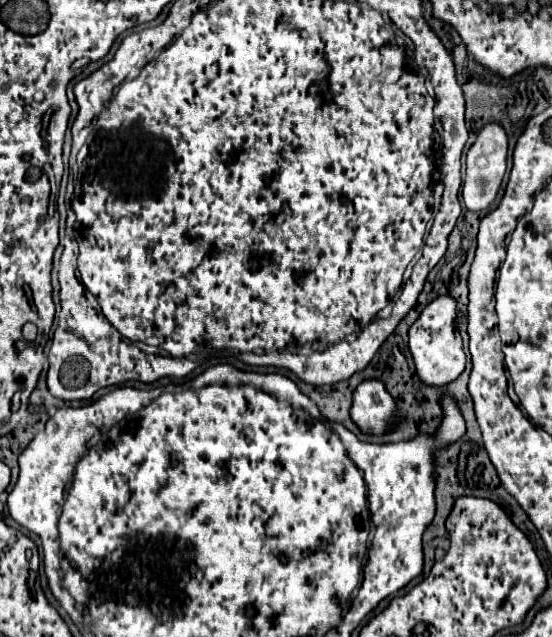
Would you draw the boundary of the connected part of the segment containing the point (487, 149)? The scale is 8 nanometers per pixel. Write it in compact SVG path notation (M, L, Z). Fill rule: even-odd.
M487 124L479 132L471 150L467 152L467 172L465 172L465 182L463 182L463 200L465 200L467 210L481 212L481 210L487 210L495 202L503 176L505 176L505 168L507 168L505 158L507 158L505 130L499 124Z

